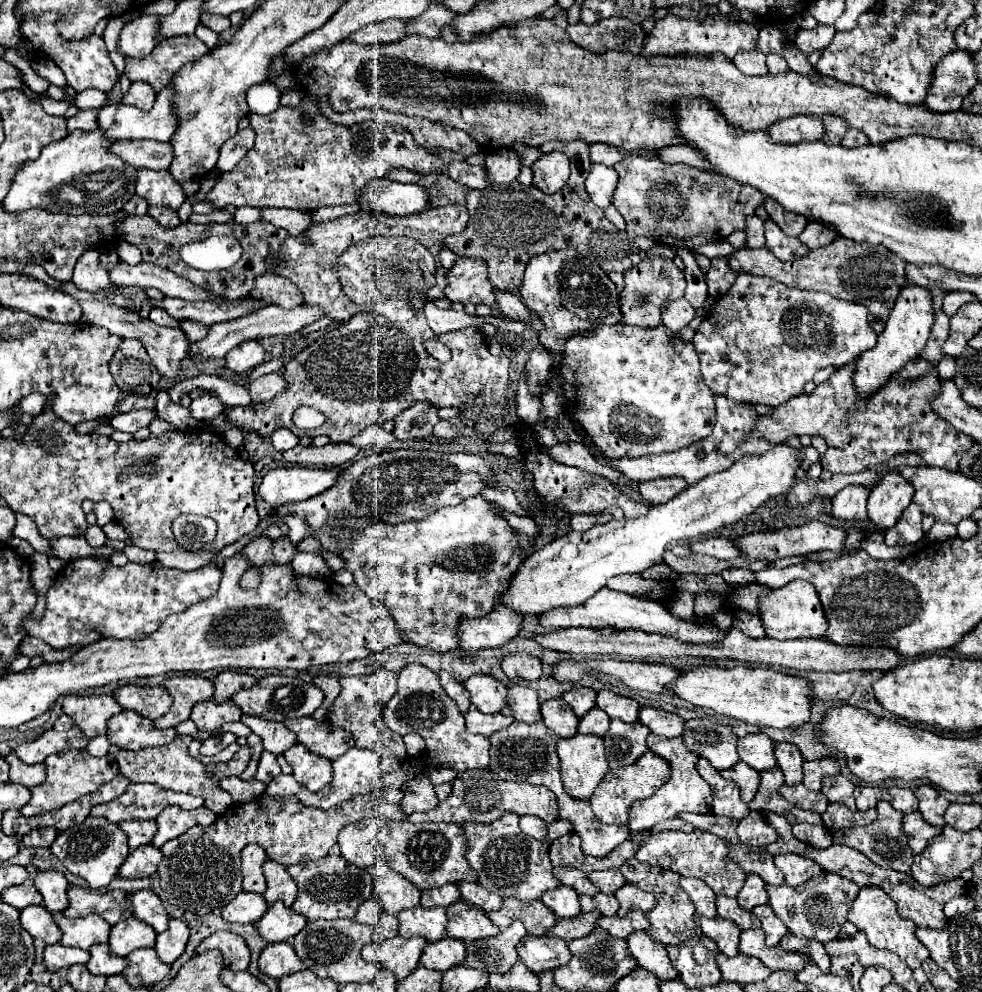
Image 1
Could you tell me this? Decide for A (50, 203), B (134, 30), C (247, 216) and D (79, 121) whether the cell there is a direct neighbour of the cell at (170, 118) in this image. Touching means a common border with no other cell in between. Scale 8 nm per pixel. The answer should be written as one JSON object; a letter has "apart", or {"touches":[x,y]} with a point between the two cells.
{"A":{"touches":[106,135]},"B":"apart","C":"apart","D":{"touches":[96,119]}}

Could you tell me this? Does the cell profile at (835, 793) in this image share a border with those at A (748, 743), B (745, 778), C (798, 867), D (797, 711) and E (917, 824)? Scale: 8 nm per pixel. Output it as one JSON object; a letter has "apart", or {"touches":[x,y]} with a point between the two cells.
{"A":"apart","B":"apart","C":"apart","D":"apart","E":"apart"}

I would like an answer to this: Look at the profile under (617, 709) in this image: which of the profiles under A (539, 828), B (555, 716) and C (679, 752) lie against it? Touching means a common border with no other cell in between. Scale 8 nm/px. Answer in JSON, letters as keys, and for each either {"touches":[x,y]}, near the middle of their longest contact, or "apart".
{"A":"apart","B":"apart","C":"apart"}

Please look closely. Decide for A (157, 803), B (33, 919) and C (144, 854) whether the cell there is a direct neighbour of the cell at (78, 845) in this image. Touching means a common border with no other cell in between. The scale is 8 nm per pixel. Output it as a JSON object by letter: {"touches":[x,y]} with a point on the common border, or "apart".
{"A":{"touches":[105,818]},"B":"apart","C":{"touches":[123,862]}}

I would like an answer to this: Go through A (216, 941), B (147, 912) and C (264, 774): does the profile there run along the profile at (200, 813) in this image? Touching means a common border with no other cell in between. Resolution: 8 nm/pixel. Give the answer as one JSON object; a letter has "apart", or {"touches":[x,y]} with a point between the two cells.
{"A":"apart","B":"apart","C":"apart"}

